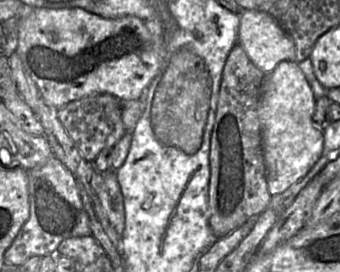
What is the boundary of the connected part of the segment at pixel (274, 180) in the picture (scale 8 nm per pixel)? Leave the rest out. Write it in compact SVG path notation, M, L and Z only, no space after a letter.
M283 61L272 72L265 74L257 111L271 196L283 193L301 180L324 155L324 132L312 121L315 102L312 89L297 63Z

